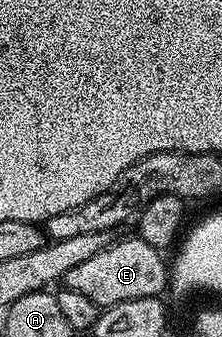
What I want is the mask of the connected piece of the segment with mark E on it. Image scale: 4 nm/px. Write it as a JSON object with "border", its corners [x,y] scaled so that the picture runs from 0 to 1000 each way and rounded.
{"border":[[[586,700],[586,715],[514,712],[446,757],[410,757],[378,780],[356,780],[356,792],[333,792],[302,804],[284,825],[288,855],[356,864],[356,875],[392,875],[392,887],[423,893],[446,911],[486,911],[518,899],[554,899],[572,887],[644,887],[649,881],[725,881],[752,858],[752,774],[734,766],[730,742],[680,733],[631,703]]]}

